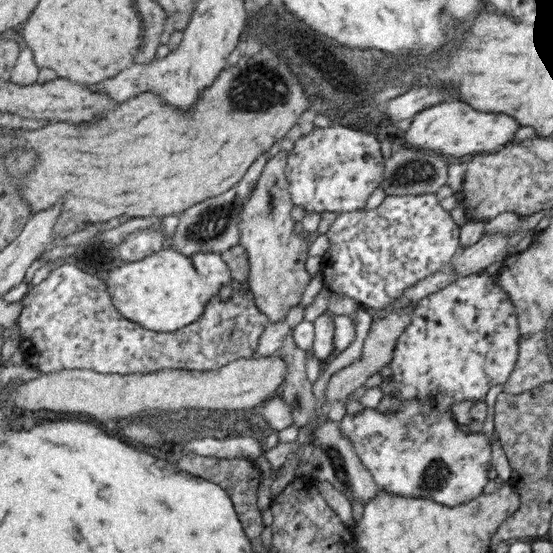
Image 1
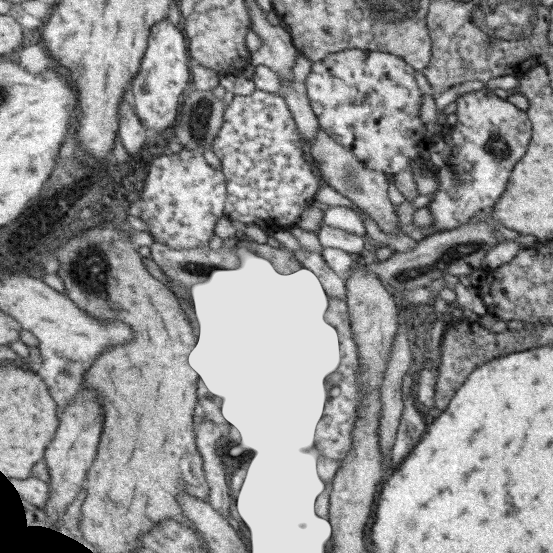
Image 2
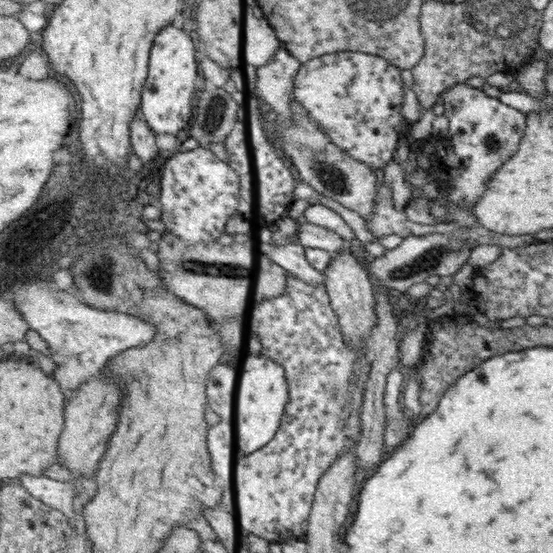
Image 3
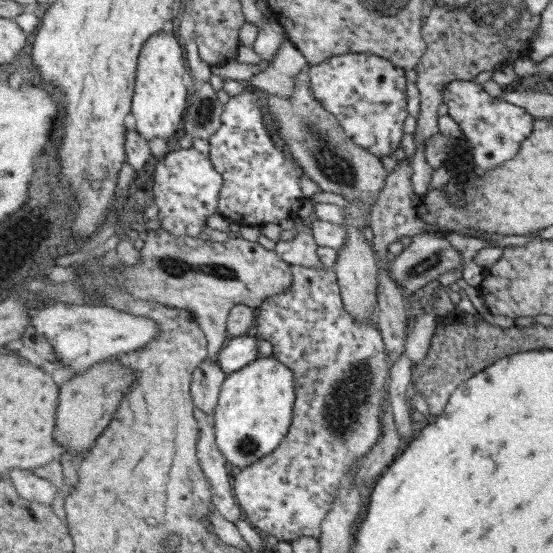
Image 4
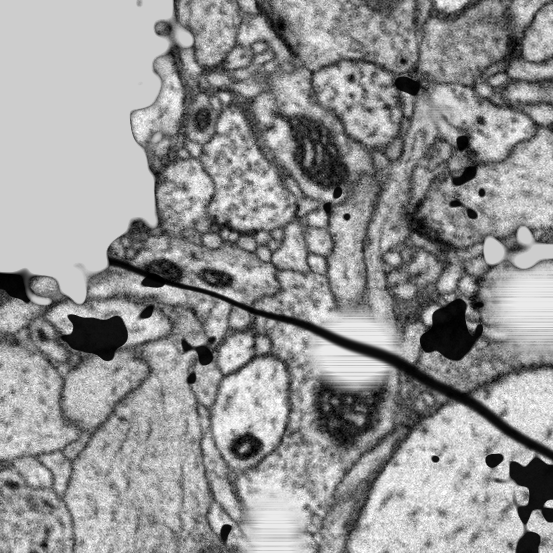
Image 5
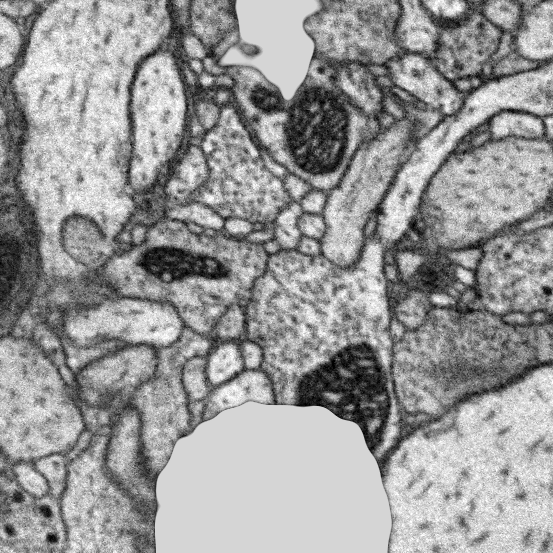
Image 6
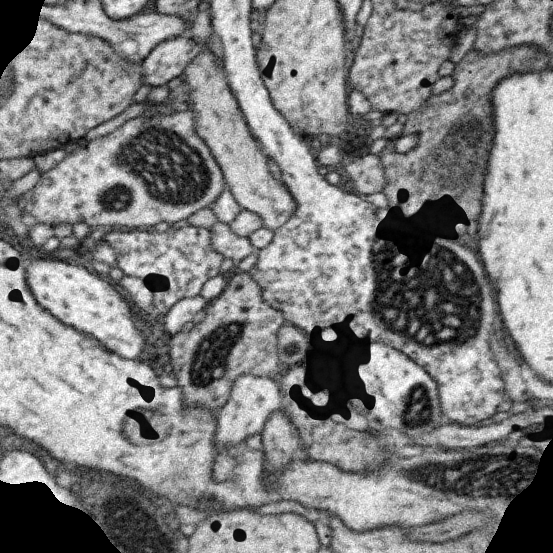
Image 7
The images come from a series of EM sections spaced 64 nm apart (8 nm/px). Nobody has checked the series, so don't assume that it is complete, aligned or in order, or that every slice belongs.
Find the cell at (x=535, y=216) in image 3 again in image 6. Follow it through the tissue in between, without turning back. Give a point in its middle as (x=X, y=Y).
(x=479, y=192)

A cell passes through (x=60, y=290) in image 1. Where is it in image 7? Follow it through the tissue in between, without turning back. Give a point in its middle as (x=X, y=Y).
(x=339, y=260)

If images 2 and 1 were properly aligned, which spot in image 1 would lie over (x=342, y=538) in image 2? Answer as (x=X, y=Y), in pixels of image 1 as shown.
(x=29, y=384)

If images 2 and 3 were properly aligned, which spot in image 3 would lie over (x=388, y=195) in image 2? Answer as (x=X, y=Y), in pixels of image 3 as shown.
(x=375, y=195)

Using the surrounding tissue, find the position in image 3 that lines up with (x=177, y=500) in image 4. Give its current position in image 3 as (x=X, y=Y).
(x=187, y=500)

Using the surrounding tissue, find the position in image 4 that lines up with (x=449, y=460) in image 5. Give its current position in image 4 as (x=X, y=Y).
(x=445, y=470)

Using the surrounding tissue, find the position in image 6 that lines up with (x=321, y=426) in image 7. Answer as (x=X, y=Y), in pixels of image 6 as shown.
(x=171, y=391)

